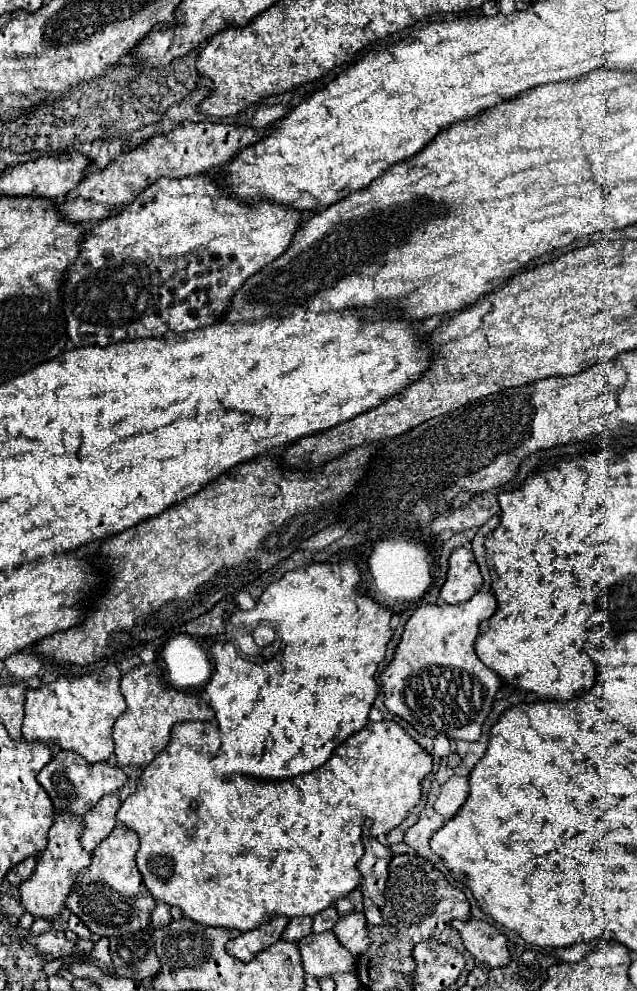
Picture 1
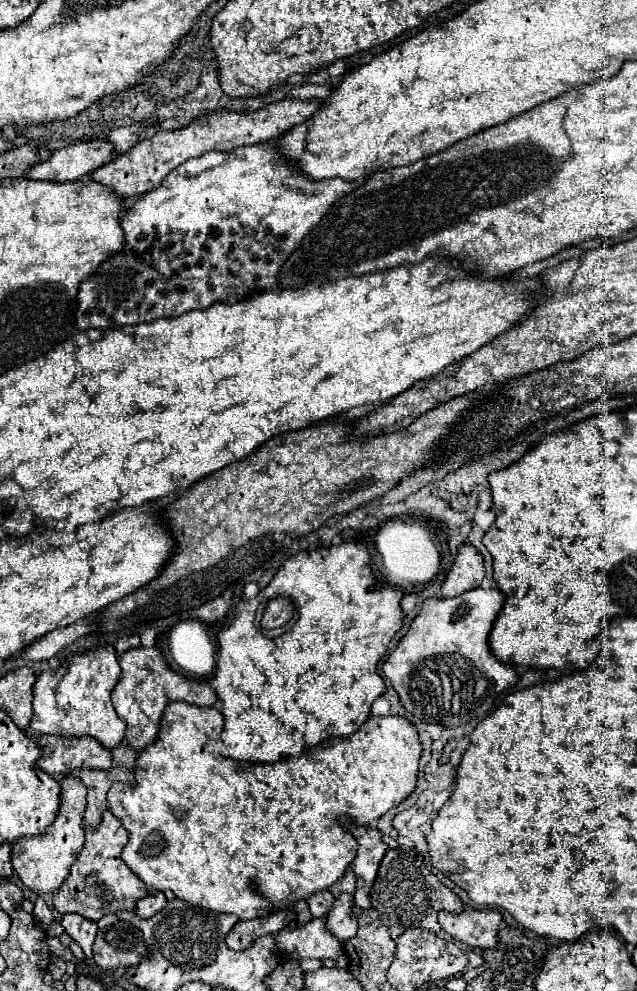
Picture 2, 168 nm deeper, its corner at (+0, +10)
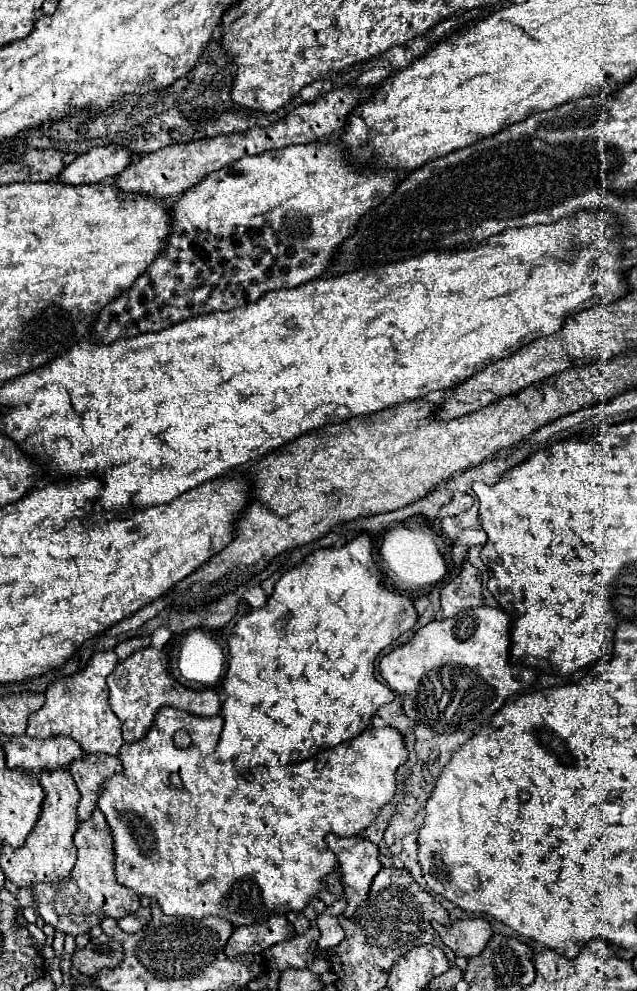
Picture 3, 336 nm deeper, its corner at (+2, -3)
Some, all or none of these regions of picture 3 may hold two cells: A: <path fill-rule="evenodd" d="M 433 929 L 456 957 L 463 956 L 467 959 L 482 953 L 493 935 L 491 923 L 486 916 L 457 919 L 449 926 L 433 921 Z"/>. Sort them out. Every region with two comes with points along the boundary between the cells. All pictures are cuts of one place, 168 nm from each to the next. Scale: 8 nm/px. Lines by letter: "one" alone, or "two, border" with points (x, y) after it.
A: one

